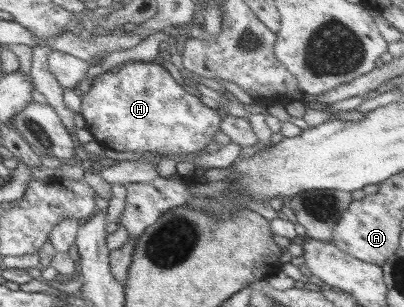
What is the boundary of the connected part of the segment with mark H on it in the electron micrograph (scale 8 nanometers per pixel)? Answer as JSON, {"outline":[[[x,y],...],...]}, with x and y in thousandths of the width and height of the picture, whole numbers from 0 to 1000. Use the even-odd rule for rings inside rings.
{"outline":[[[322,202],[309,208],[304,221],[295,221],[295,231],[275,235],[265,231],[243,248],[235,261],[228,264],[223,277],[220,296],[210,303],[203,316],[198,368],[205,375],[205,388],[210,388],[208,417],[215,427],[225,430],[233,453],[257,482],[280,485],[280,492],[327,492],[327,498],[354,505],[371,492],[374,498],[391,498],[401,508],[418,505],[448,505],[465,498],[488,498],[488,492],[498,492],[505,479],[512,479],[520,466],[525,466],[527,443],[545,420],[545,394],[547,375],[537,365],[535,355],[515,349],[502,339],[493,316],[468,303],[453,280],[438,274],[438,264],[418,241],[418,231],[406,221],[401,212],[379,212],[379,205],[347,205],[347,202]]]}

